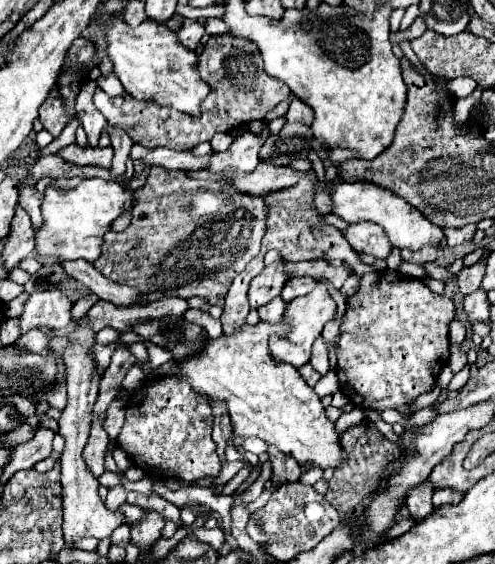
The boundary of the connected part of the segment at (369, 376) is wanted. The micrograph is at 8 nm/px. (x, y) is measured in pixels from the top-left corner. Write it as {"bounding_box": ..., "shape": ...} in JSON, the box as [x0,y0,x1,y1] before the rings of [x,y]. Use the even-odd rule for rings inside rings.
{"bounding_box":[337,271,453,419],"shape":[[[375,271],[361,277],[359,289],[347,299],[337,347],[341,393],[361,409],[395,409],[411,419],[413,401],[433,391],[439,371],[449,359],[449,323],[453,303],[429,291],[415,277],[399,271]]]}

